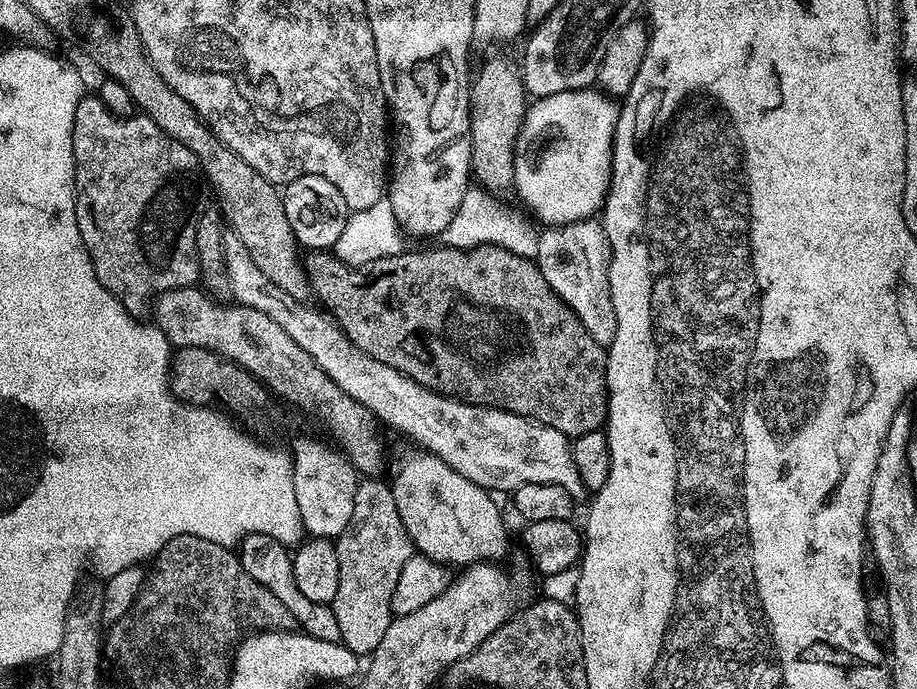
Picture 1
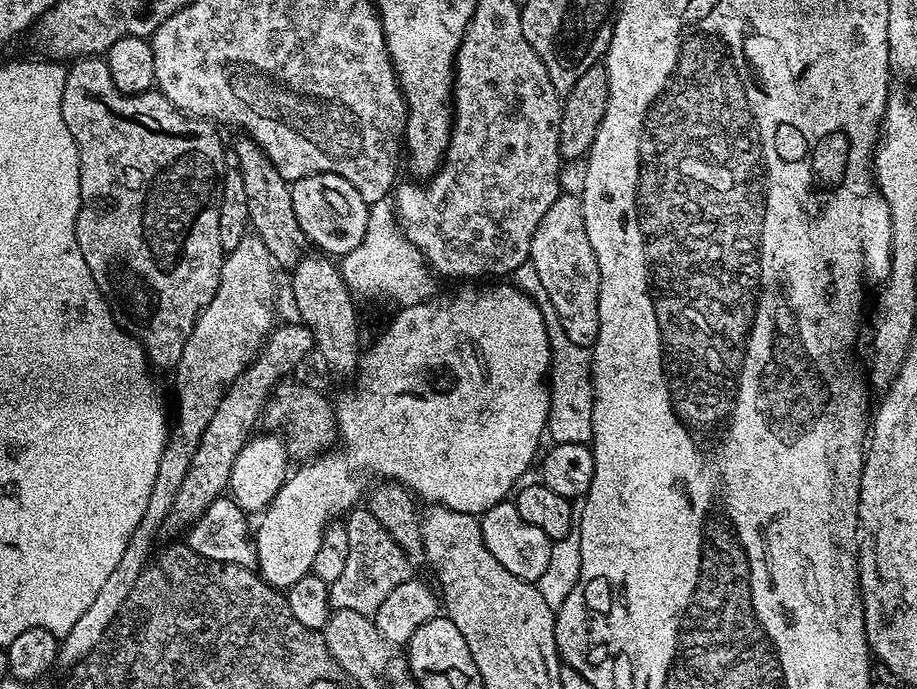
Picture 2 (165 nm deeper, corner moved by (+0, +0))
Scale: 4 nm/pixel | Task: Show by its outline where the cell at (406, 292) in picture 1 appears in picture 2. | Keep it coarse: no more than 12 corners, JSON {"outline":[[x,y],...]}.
{"outline":[[248,136],[236,144],[251,231],[285,270],[300,243],[289,181]]}

